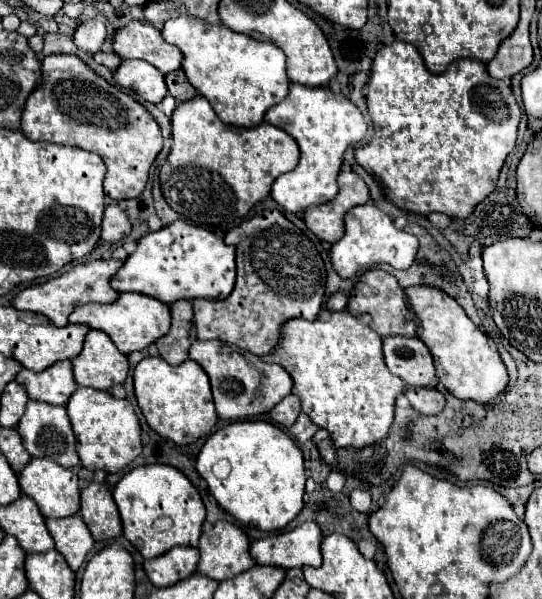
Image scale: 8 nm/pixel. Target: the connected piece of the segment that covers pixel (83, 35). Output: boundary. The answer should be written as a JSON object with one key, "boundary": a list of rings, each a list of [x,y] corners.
{"boundary":[[[98,18],[82,22],[74,32],[76,46],[88,54],[96,54],[102,46],[104,38],[106,38],[106,24]]]}

